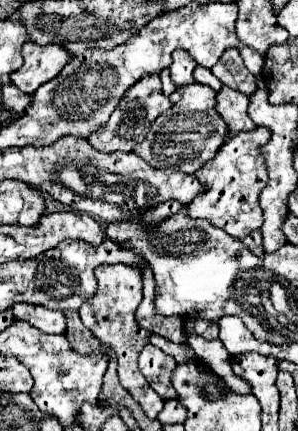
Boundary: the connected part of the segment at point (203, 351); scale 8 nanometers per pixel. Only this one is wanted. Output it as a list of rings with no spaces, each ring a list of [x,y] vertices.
[[[186,333],[186,343],[194,349],[194,353],[198,355],[198,359],[208,365],[216,375],[222,375],[222,379],[226,381],[228,387],[234,387],[234,391],[238,393],[248,393],[250,385],[244,379],[238,379],[232,373],[230,367],[230,353],[226,351],[226,347],[222,345],[222,341],[208,341],[202,339],[200,335],[190,335]]]

